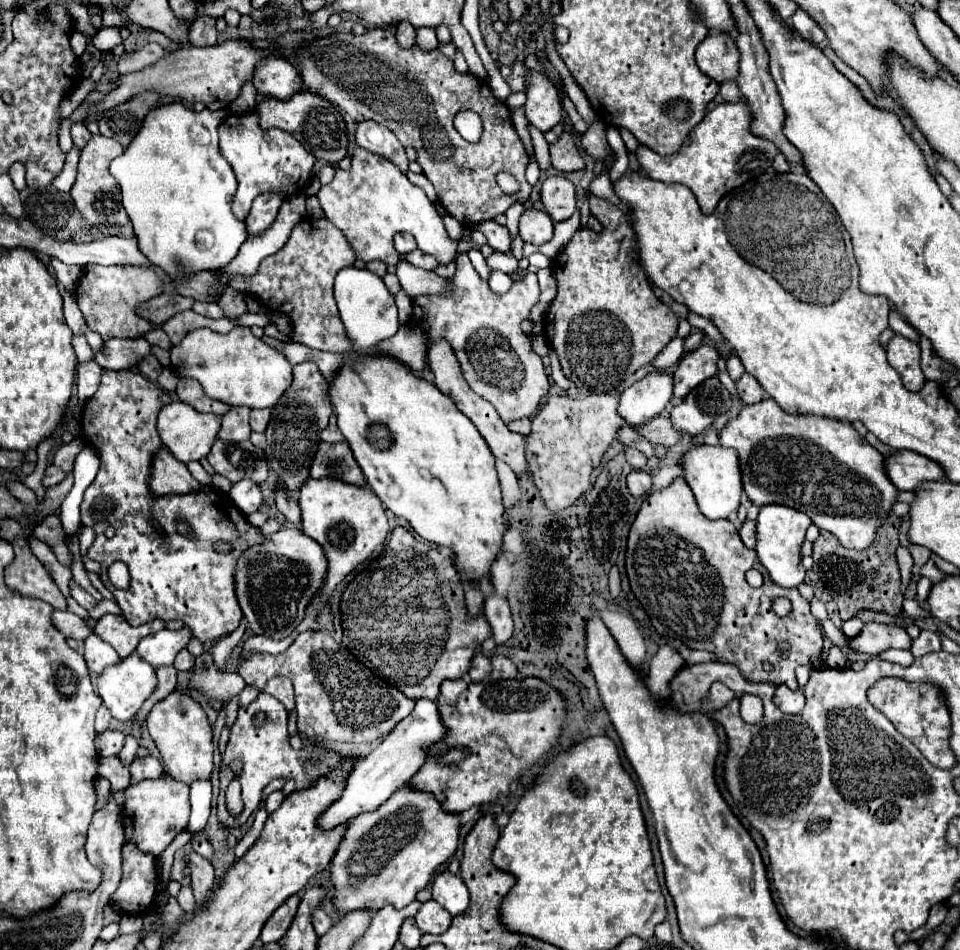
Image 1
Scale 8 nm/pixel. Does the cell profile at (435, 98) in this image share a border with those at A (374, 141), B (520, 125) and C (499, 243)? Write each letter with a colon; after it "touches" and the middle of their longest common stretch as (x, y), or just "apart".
A: touches (385, 127)
B: touches (517, 134)
C: touches (483, 221)

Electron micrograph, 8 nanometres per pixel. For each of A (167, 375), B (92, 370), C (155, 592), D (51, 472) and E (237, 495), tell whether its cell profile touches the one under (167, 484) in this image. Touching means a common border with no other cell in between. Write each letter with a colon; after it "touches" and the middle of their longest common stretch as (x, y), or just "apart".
A: apart
B: apart
C: touches (166, 493)
D: apart
E: apart

